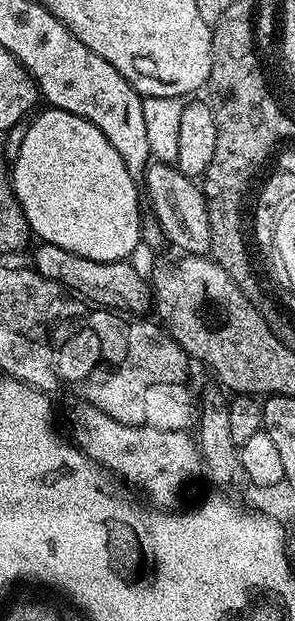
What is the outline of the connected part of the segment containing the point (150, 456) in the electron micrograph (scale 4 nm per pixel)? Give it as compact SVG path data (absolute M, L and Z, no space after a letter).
M88 405L86 409L80 412L79 423L75 426L75 435L73 435L75 445L84 454L88 454L94 462L99 463L104 470L126 483L128 487L140 486L147 493L145 495L146 501L152 507L178 507L180 505L180 503L178 504L179 493L186 488L187 482L193 481L198 474L201 474L201 451L198 441L192 435L190 438L186 429L161 431L155 427L127 426L111 419L110 416L103 414L93 405Z

